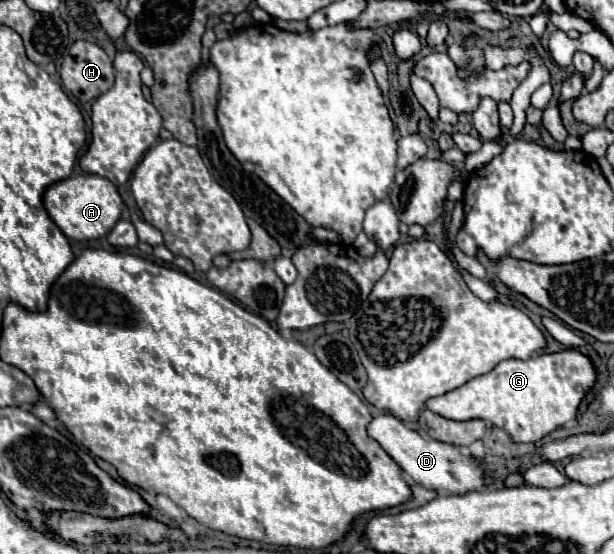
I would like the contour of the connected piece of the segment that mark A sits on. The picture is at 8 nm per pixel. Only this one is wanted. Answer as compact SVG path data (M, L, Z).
M76 175L52 183L44 193L44 207L50 219L66 237L72 237L76 241L90 241L108 235L110 227L114 227L114 223L120 219L124 201L108 179L100 175Z

